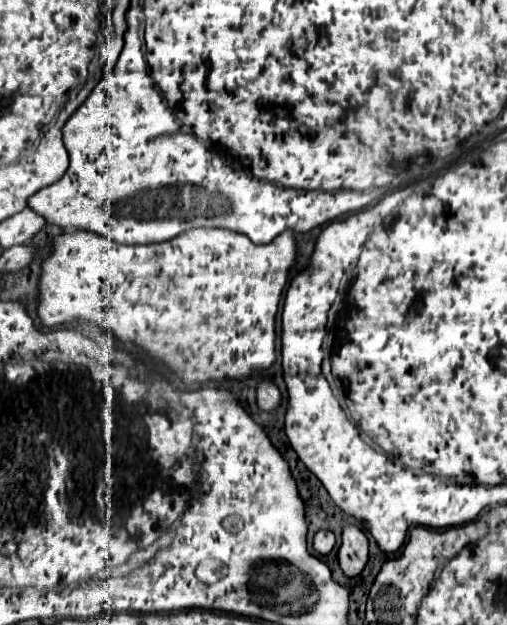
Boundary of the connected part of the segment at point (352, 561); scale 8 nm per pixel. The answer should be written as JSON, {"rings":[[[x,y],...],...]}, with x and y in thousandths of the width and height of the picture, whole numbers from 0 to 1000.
{"rings":[[[684,840],[665,888],[673,910],[688,926],[712,920],[724,901],[724,859],[716,856],[716,850],[696,840]]]}

